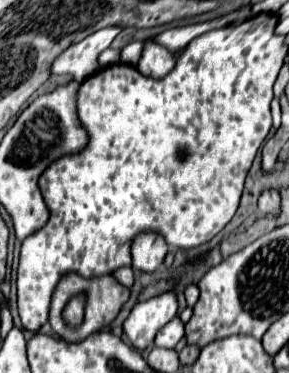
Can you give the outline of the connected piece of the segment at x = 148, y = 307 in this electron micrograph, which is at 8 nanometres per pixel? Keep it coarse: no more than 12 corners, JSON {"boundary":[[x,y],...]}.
{"boundary":[[175,295],[133,307],[123,323],[131,345],[143,351],[177,315]]}

